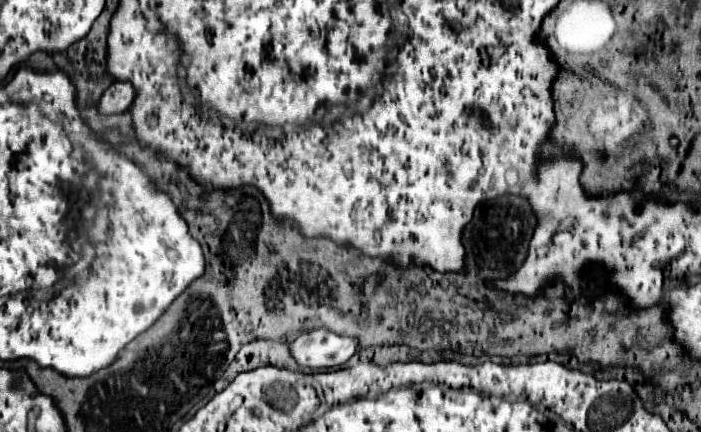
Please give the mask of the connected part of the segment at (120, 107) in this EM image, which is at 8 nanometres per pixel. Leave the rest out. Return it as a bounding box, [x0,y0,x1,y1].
[98,82,134,116]

